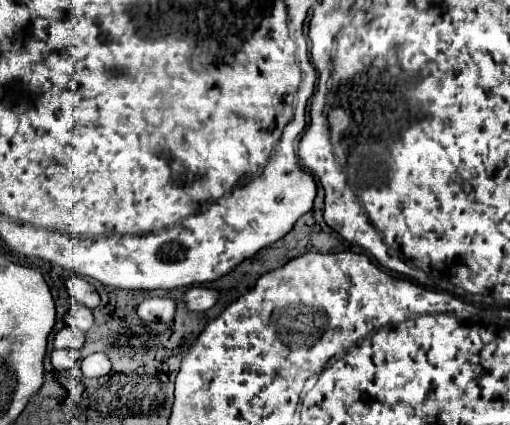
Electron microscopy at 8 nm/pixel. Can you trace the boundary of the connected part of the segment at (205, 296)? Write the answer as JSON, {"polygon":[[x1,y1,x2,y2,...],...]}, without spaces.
{"polygon":[[192,287,184,295,184,303,188,303,190,311,208,311,218,303,218,299,220,299,220,293,206,287]]}

